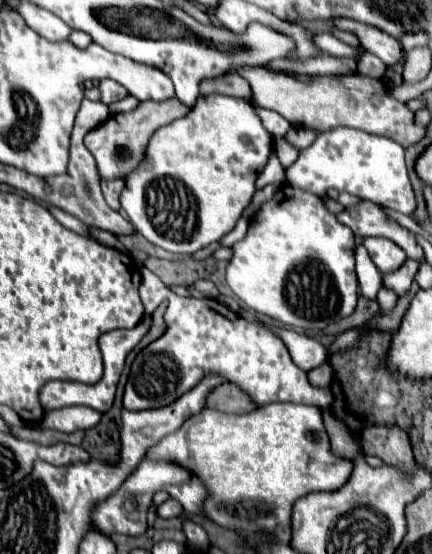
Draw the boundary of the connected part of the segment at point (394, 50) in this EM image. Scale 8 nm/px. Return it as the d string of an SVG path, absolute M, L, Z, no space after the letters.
M335 17L333 19L333 25L341 31L349 31L353 33L357 39L359 39L359 45L377 55L387 67L395 65L405 53L401 51L401 45L397 39L391 39L391 35L387 35L385 31L379 31L375 27L369 27L369 25L363 25L359 21L353 21L353 19L345 19L345 17Z

